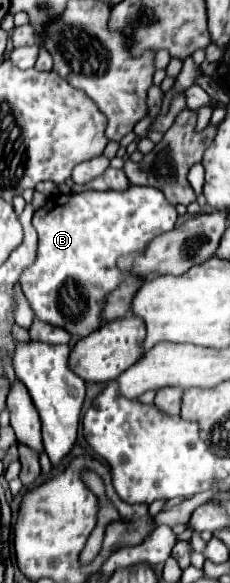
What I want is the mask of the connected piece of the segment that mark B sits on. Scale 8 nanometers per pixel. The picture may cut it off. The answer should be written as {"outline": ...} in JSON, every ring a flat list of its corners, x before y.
{"outline":[[129,186,123,192,117,190,83,190,71,194,59,194,49,198,49,204,35,212,33,226,39,234,39,248,33,266,21,274,21,288,39,320,65,328,71,336,85,336,99,328,103,298,107,292,121,284,121,272,117,270,117,258,129,252,143,250,155,236,173,230,177,222,175,206,165,200,161,190,151,186]]}

